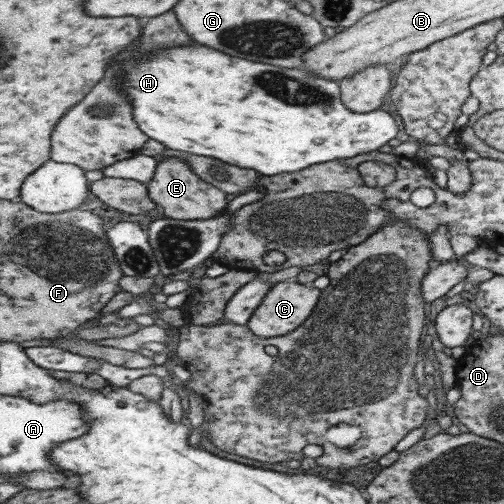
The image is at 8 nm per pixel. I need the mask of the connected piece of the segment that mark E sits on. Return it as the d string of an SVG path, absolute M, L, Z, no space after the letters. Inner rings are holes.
M168 158L161 161L158 173L154 180L150 181L149 188L151 198L164 208L166 216L176 220L208 220L226 213L229 205L228 193L220 187L213 185L199 176L187 164L187 160Z

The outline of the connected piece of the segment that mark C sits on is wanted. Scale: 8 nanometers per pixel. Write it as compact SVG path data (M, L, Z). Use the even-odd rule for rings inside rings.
M282 282L276 284L270 290L262 302L262 306L256 310L252 316L249 327L262 338L274 338L276 336L286 336L290 332L301 328L302 324L310 318L312 311L318 306L318 300L322 299L322 290L314 286L304 286L296 282Z

